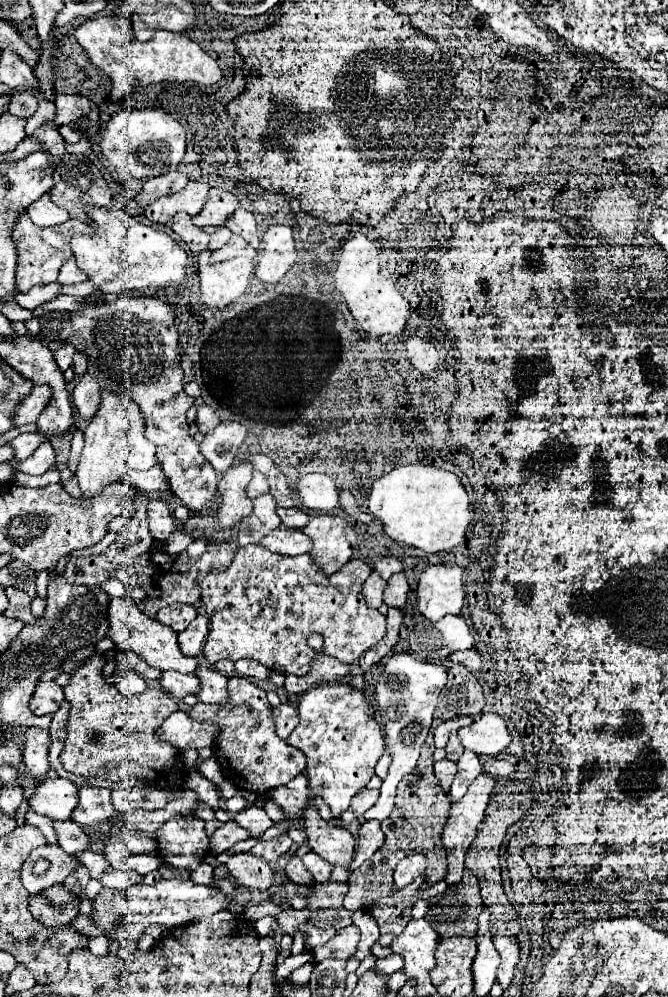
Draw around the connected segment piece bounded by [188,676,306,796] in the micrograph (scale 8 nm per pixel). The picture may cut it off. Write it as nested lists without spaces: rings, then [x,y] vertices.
[[[234,676],[228,682],[230,706],[202,704],[198,702],[188,710],[194,720],[220,724],[220,736],[216,740],[214,756],[222,768],[222,774],[240,790],[250,790],[258,796],[268,794],[276,786],[288,784],[292,778],[304,772],[306,758],[286,740],[278,738],[272,722],[272,706],[266,700],[266,692],[242,676]]]

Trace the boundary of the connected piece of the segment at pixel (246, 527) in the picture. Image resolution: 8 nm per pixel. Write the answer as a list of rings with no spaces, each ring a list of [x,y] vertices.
[[[272,494],[254,498],[252,516],[238,524],[238,546],[258,544],[266,534],[280,526],[280,516],[276,514],[276,500]]]

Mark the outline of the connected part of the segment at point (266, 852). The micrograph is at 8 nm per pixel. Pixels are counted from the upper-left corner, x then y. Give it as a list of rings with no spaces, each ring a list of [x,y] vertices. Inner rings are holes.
[[[282,834],[282,836],[278,836],[278,838],[268,840],[268,842],[260,840],[248,854],[258,856],[258,858],[264,860],[264,862],[276,862],[284,852],[288,852],[288,850],[292,848],[292,844],[294,844],[292,838],[290,838],[288,834]]]

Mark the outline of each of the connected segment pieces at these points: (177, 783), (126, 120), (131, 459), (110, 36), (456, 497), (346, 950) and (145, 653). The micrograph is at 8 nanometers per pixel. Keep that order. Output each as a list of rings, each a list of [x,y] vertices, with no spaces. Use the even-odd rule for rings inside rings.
[[[99,654],[93,655],[86,660],[84,666],[80,666],[76,672],[72,672],[70,682],[64,686],[64,696],[70,700],[70,712],[68,712],[68,724],[66,724],[66,740],[64,740],[64,748],[60,754],[60,762],[64,766],[64,770],[78,774],[78,776],[98,776],[98,778],[106,778],[112,782],[126,780],[126,778],[138,778],[144,784],[150,786],[158,786],[166,792],[172,794],[172,800],[158,810],[132,810],[130,814],[124,816],[124,822],[132,826],[132,831],[146,836],[146,838],[156,838],[156,830],[168,822],[170,818],[176,816],[186,816],[186,814],[194,814],[196,806],[198,806],[198,794],[190,788],[184,788],[184,770],[186,764],[180,758],[180,750],[174,748],[170,742],[160,740],[158,738],[158,728],[162,726],[162,722],[172,714],[178,712],[178,704],[176,698],[170,696],[164,690],[158,688],[146,688],[142,694],[136,696],[124,696],[120,694],[120,690],[112,684],[108,684],[104,680],[103,668],[106,663],[104,657]]]
[[[122,110],[116,116],[110,118],[104,138],[100,142],[102,154],[106,156],[108,162],[114,164],[114,168],[118,170],[120,176],[124,178],[138,178],[138,180],[146,180],[152,176],[160,176],[166,174],[170,170],[178,170],[178,164],[182,158],[186,156],[186,130],[180,122],[176,122],[170,114],[166,114],[164,110]]]
[[[102,392],[102,406],[84,430],[84,450],[78,460],[76,478],[82,490],[80,500],[94,498],[102,490],[122,480],[130,470],[150,470],[156,464],[156,446],[144,436],[144,418],[138,406],[114,392]]]
[[[102,16],[86,20],[78,28],[78,44],[88,52],[90,60],[106,72],[114,84],[128,86],[148,86],[156,82],[204,82],[216,84],[222,78],[218,62],[204,52],[194,40],[186,34],[156,32],[148,42],[138,42],[132,36],[132,24],[126,16]]]
[[[406,464],[394,468],[390,474],[372,484],[368,510],[384,526],[384,532],[408,546],[424,552],[450,552],[466,542],[466,530],[472,524],[472,506],[468,492],[454,472],[434,468],[430,464]]]
[[[352,924],[344,930],[340,930],[334,938],[330,938],[324,946],[314,948],[314,960],[322,962],[326,958],[350,958],[356,952],[356,946],[360,942],[360,930]]]
[[[112,598],[110,600],[110,608],[108,608],[108,622],[110,622],[110,630],[108,630],[108,638],[114,640],[114,644],[124,650],[124,652],[136,652],[138,656],[142,656],[152,668],[158,670],[176,670],[176,672],[184,672],[184,674],[194,674],[200,666],[200,658],[198,656],[186,656],[180,652],[178,646],[178,632],[174,632],[172,628],[160,624],[158,620],[150,620],[142,610],[138,610],[136,604],[132,604],[126,598]]]

